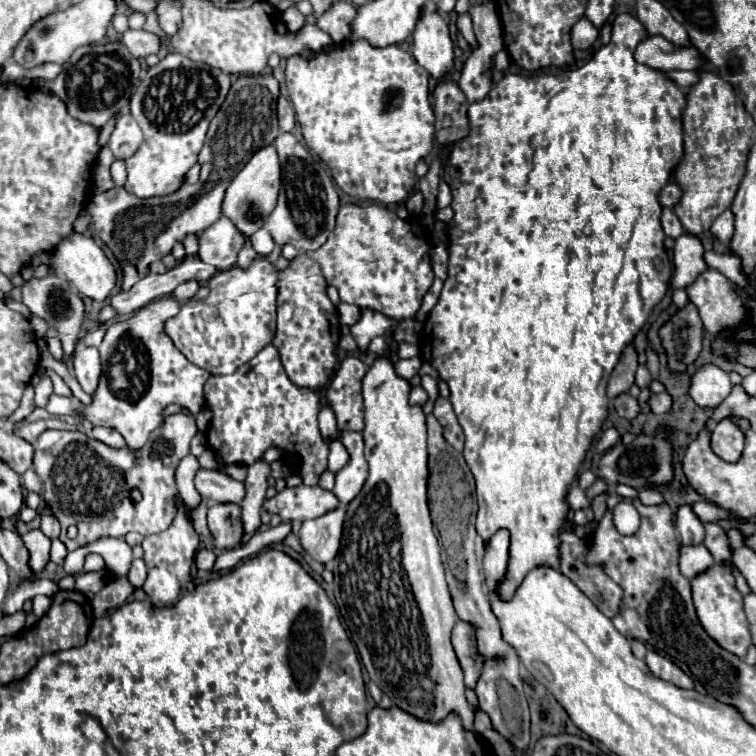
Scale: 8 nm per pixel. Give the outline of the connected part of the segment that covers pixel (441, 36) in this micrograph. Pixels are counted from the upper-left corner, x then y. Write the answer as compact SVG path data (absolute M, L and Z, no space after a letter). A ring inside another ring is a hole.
M423 10L413 34L413 56L435 80L443 80L453 70L453 42L437 12Z

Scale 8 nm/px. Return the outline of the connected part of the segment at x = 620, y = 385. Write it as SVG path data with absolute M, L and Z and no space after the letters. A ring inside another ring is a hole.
M631 344L623 350L619 364L615 366L609 382L607 382L607 398L613 400L615 396L623 394L629 390L629 386L635 382L635 372L637 370L637 352Z

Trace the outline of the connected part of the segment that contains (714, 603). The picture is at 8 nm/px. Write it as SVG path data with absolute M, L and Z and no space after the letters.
M713 564L709 570L705 570L703 574L691 580L691 588L693 588L693 602L697 608L697 616L705 632L727 652L745 658L747 648L751 644L751 628L747 624L747 616L743 610L743 596L735 588L735 578L731 576L729 566Z

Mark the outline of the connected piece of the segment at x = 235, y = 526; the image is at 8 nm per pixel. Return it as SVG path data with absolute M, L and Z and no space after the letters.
M211 504L209 506L209 512L207 512L207 524L209 524L209 530L213 534L213 546L215 548L233 548L237 546L241 540L243 540L243 528L241 528L241 508L237 504Z

